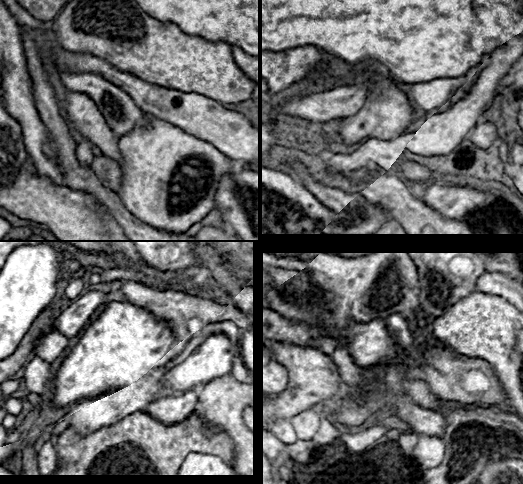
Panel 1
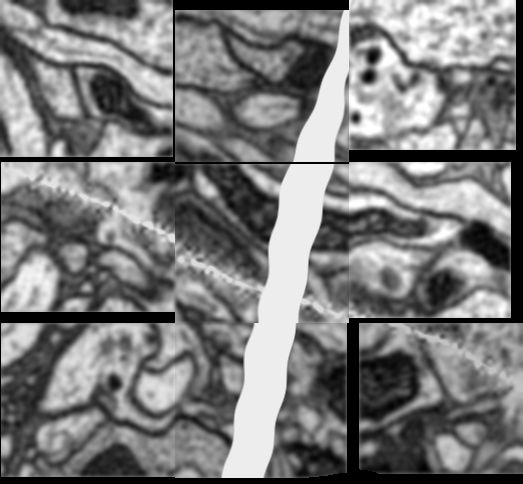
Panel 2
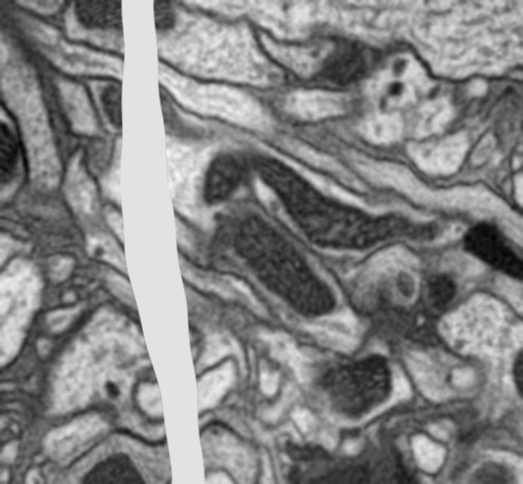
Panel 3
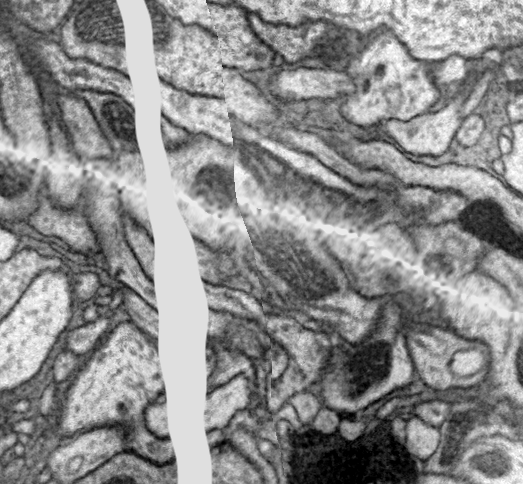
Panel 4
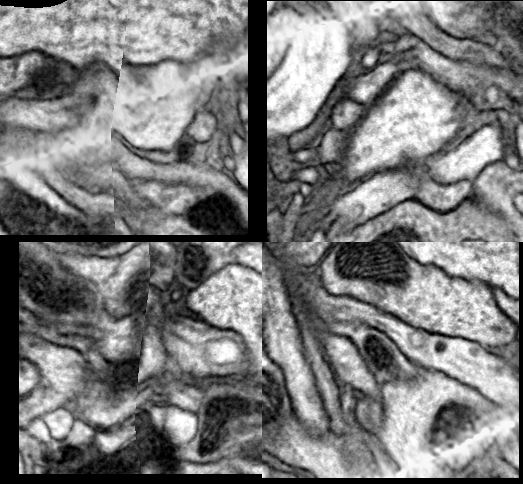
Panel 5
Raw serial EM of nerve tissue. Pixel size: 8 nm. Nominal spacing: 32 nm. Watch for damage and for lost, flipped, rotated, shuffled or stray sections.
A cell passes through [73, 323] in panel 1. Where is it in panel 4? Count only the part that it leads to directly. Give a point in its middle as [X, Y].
[85, 339]

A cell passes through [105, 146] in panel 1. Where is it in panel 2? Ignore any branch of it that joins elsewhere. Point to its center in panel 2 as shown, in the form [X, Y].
[56, 83]

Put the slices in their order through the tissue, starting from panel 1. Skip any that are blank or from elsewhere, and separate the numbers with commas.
1, 5, 4, 3, 2

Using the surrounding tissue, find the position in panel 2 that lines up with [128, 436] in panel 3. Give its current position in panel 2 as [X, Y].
[128, 428]

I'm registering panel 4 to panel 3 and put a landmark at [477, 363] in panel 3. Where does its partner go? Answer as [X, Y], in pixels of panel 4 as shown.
[482, 347]

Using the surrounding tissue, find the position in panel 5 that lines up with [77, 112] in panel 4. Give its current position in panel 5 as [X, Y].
[339, 348]

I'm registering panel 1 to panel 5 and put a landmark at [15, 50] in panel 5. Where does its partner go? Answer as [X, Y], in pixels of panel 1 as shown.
[287, 43]

